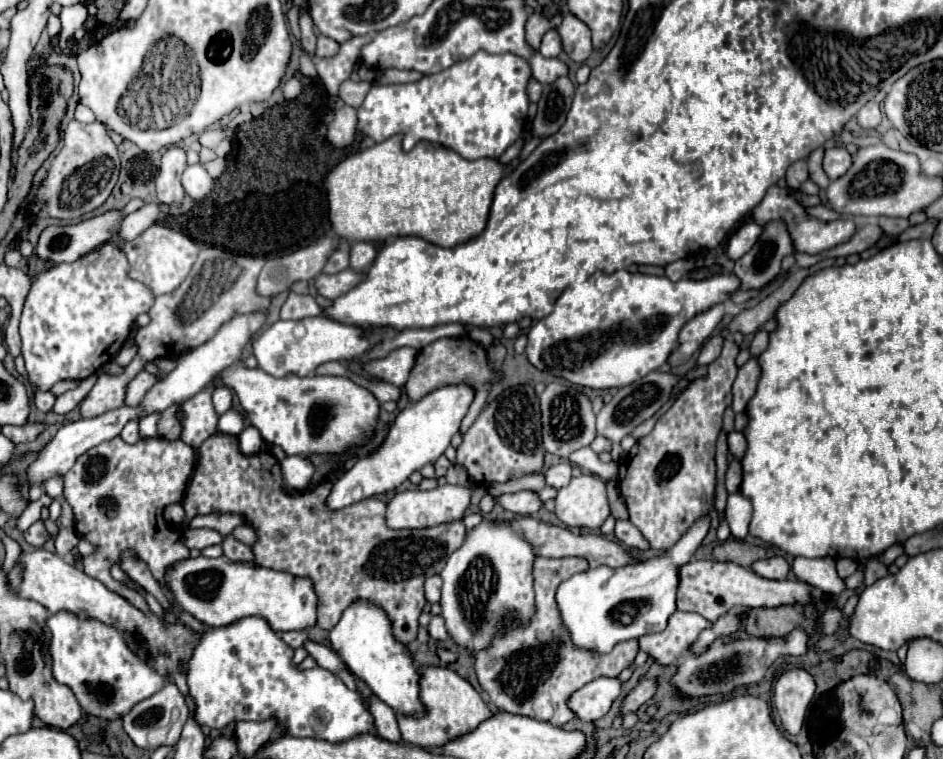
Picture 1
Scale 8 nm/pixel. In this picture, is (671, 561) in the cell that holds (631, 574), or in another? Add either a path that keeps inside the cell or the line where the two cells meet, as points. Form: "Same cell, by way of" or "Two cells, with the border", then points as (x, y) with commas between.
Same cell, by way of (651, 572)

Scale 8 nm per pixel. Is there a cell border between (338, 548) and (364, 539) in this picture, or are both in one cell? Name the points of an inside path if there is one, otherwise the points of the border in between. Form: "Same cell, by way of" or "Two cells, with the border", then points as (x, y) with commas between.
Same cell, by way of (355, 551)

